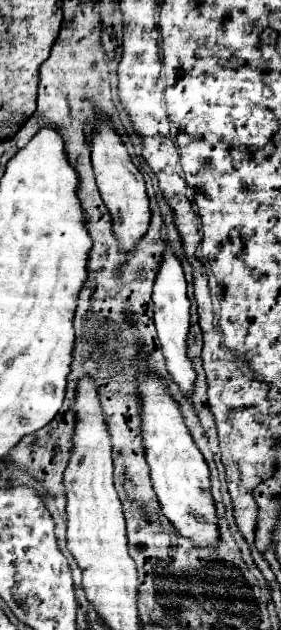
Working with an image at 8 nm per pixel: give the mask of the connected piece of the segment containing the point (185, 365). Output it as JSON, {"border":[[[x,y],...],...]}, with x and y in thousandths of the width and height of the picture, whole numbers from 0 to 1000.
{"border":[[[605,390],[584,400],[577,422],[555,438],[541,476],[548,476],[548,514],[555,514],[577,559],[591,568],[591,584],[605,590],[612,603],[641,613],[655,632],[676,632],[690,625],[690,606],[698,606],[698,587],[683,584],[683,571],[669,568],[669,559],[662,559],[662,552],[669,552],[662,537],[669,537],[669,524],[676,524],[676,476],[662,470],[662,444],[655,444],[648,422],[641,422],[633,410],[612,403]]]}

